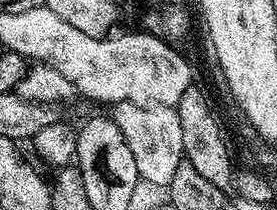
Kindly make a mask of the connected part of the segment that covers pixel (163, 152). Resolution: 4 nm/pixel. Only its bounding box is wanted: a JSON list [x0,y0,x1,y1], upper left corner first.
[111,103,185,189]

